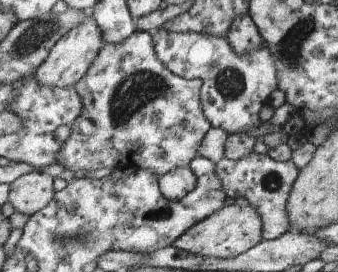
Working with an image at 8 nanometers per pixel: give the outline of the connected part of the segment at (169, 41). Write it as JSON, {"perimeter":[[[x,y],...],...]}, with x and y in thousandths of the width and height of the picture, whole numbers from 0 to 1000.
{"perimeter":[[[485,88],[447,125],[459,154],[459,195],[500,261],[556,294],[601,294],[604,419],[630,471],[666,474],[675,493],[710,493],[781,449],[772,445],[772,401],[793,379],[802,342],[825,327],[820,232],[784,158],[743,202],[707,202],[683,173],[675,136],[571,114],[518,121],[494,114]]]}

